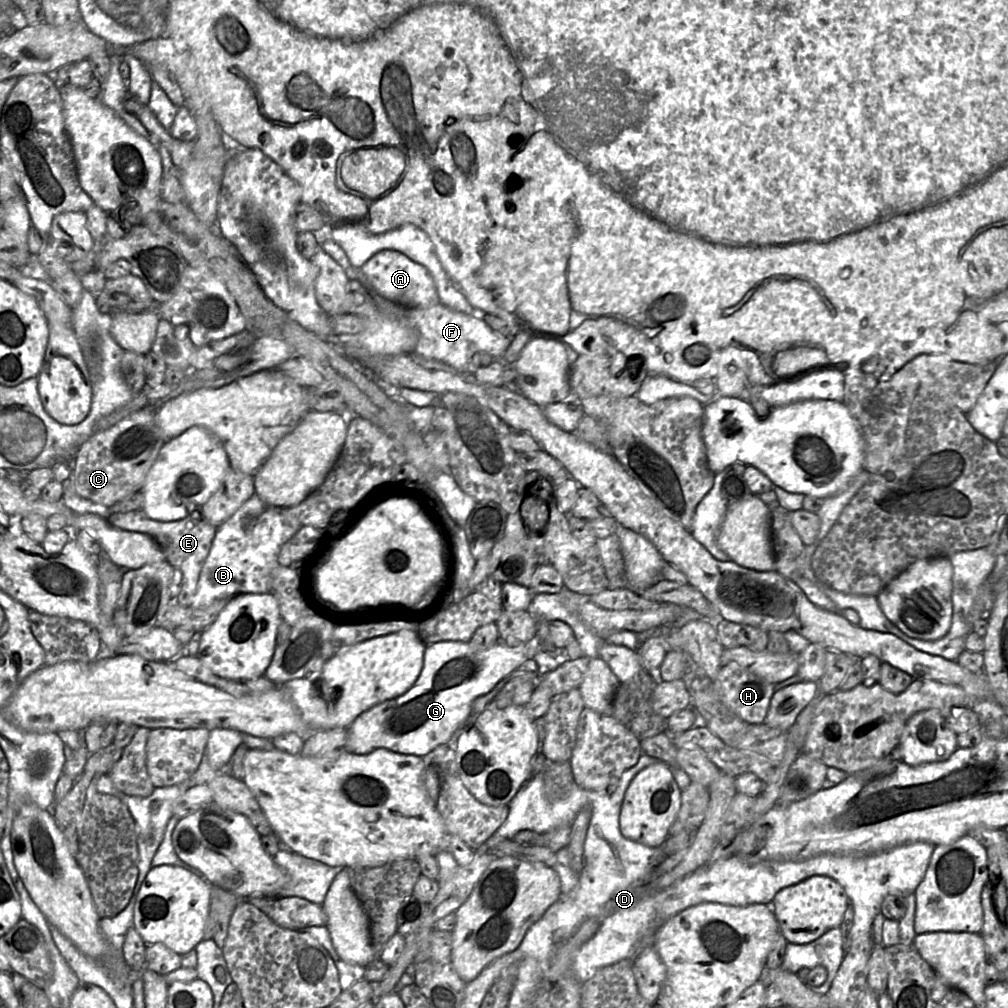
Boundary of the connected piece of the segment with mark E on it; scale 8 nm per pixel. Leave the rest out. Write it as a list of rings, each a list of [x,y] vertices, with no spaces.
[[[142,510],[127,513],[113,513],[108,521],[114,527],[130,532],[150,536],[161,548],[165,561],[174,569],[182,572],[182,588],[177,603],[182,607],[190,607],[197,590],[198,580],[203,564],[210,552],[217,528],[212,526],[200,511],[193,511],[179,521],[161,522],[150,519]]]

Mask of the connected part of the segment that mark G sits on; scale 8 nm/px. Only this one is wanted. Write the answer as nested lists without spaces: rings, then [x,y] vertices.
[[[536,635],[535,639],[516,647],[509,647],[498,641],[485,650],[476,649],[468,642],[460,641],[440,641],[426,645],[423,667],[414,685],[405,693],[382,702],[358,716],[347,727],[344,750],[356,755],[366,755],[377,749],[384,749],[403,755],[425,756],[445,744],[456,731],[469,723],[472,704],[477,698],[489,693],[525,661],[533,659],[540,649]]]

